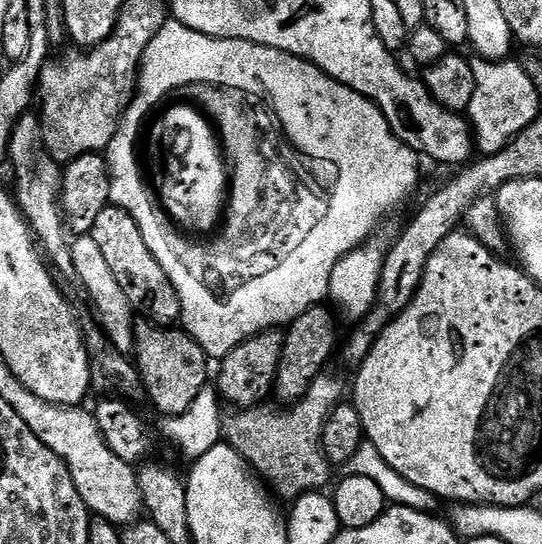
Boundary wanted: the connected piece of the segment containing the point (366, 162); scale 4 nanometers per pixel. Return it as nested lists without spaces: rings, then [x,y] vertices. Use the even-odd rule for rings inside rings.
[[[174,18],[167,20],[162,30],[154,34],[140,58],[136,94],[128,103],[114,138],[108,143],[106,159],[112,179],[111,207],[126,210],[126,214],[138,222],[138,230],[142,230],[150,254],[158,258],[158,266],[166,270],[166,278],[174,282],[180,299],[179,323],[183,331],[193,336],[210,358],[222,358],[244,340],[260,332],[283,329],[296,320],[298,314],[323,305],[328,299],[334,266],[364,241],[373,239],[375,232],[372,231],[415,190],[421,163],[417,153],[392,133],[386,118],[372,101],[333,80],[309,60],[254,42],[207,36],[190,30]],[[190,84],[211,84],[214,88],[228,88],[252,98],[264,91],[271,111],[293,148],[305,157],[313,156],[336,167],[336,185],[328,196],[330,211],[324,224],[320,224],[272,276],[248,284],[248,288],[236,292],[228,304],[216,304],[216,300],[208,296],[206,286],[202,286],[200,277],[174,258],[164,230],[160,229],[161,209],[153,193],[152,196],[148,193],[140,173],[140,127],[144,119],[151,114],[152,108],[163,102],[164,96]]]

